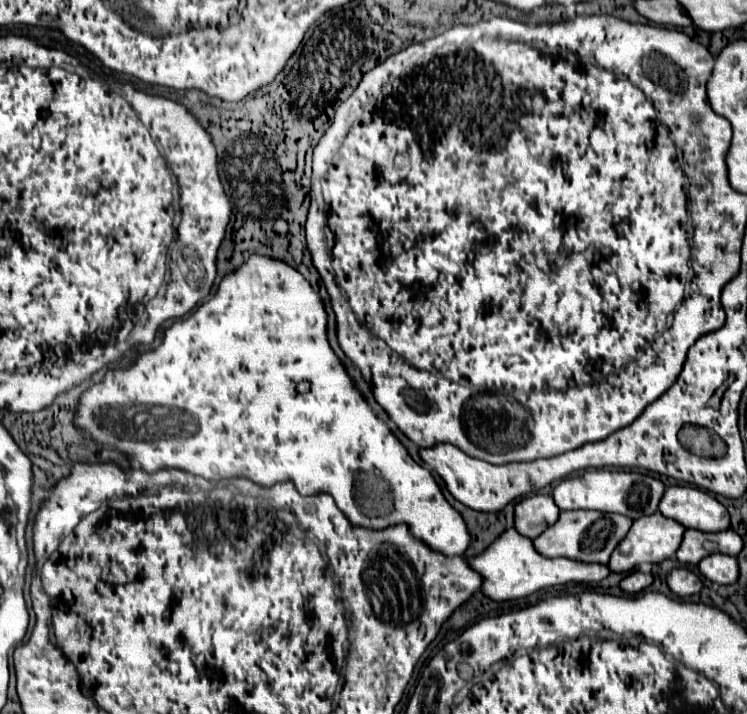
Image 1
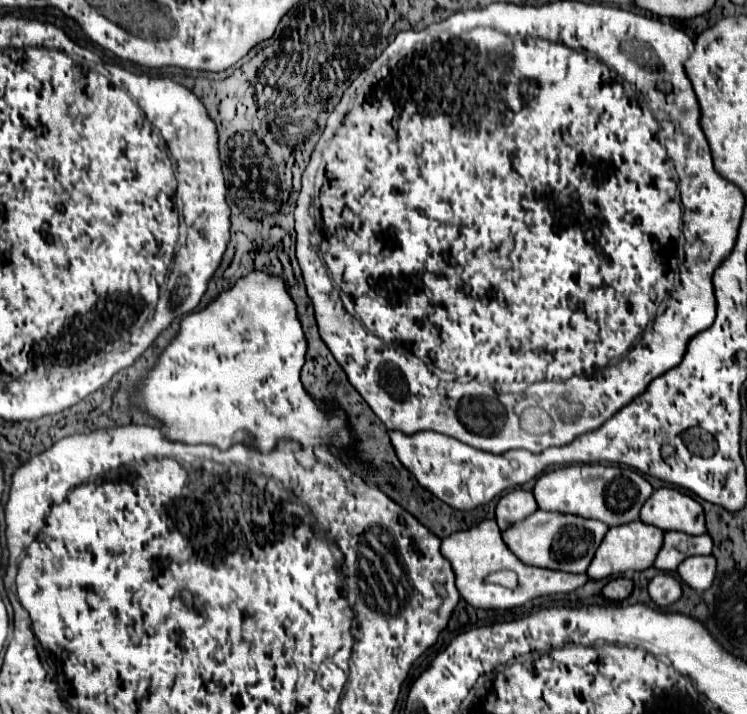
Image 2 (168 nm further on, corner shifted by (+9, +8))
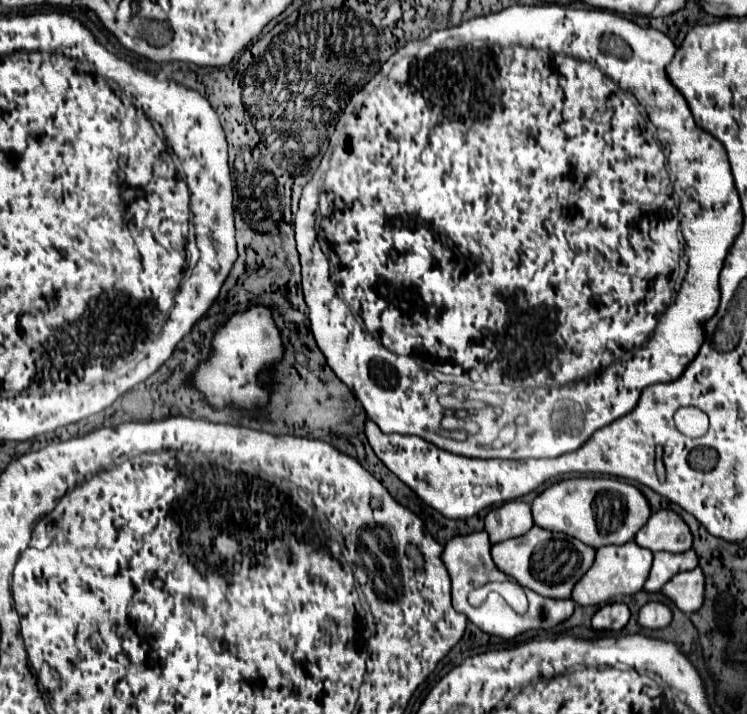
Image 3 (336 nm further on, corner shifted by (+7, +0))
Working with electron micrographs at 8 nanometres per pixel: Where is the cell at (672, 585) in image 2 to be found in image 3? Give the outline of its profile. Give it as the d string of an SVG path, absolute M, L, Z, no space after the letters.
M649 602L649 604L645 604L641 608L637 622L643 628L649 628L649 630L665 628L671 622L671 610L665 604L661 604L661 602Z

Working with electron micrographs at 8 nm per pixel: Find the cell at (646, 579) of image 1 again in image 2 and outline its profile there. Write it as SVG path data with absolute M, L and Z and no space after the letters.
M615 578L603 588L603 596L609 600L623 600L631 594L633 590L633 580L629 578Z

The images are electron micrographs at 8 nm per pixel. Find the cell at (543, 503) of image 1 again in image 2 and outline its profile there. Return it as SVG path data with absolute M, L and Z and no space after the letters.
M513 490L513 492L505 494L505 496L501 496L501 500L497 502L497 508L495 508L497 524L499 524L501 530L505 530L511 524L531 516L535 510L537 510L537 502L535 502L533 492Z

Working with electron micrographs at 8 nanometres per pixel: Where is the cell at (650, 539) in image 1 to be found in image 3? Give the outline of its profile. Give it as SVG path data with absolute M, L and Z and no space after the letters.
M635 542L623 544L623 546L609 546L609 548L599 548L595 554L595 562L589 568L589 572L585 572L585 576L575 584L573 588L573 596L571 600L577 606L603 606L607 602L611 602L617 596L631 596L637 594L647 576L649 576L649 568L653 562L653 554L645 552L643 548L637 548Z

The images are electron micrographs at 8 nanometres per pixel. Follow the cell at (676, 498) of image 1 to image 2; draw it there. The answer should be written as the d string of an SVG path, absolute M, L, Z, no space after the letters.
M667 486L655 490L643 504L641 520L647 524L655 524L665 532L679 530L695 536L707 532L703 506L689 494Z

